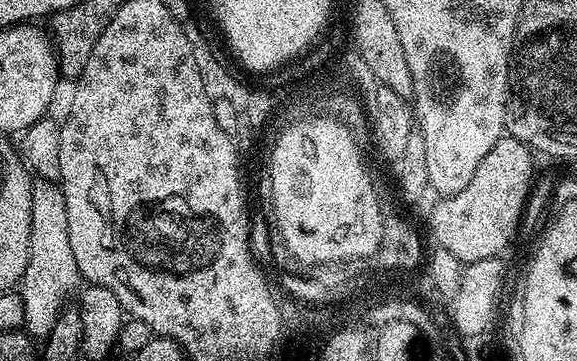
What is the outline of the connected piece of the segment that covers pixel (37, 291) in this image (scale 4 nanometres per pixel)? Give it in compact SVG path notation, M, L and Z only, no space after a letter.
M35 179L33 210L30 217L29 258L18 291L24 300L25 333L32 338L49 337L61 318L68 296L80 282L75 256L68 241L67 206L63 202L61 187L51 179Z

